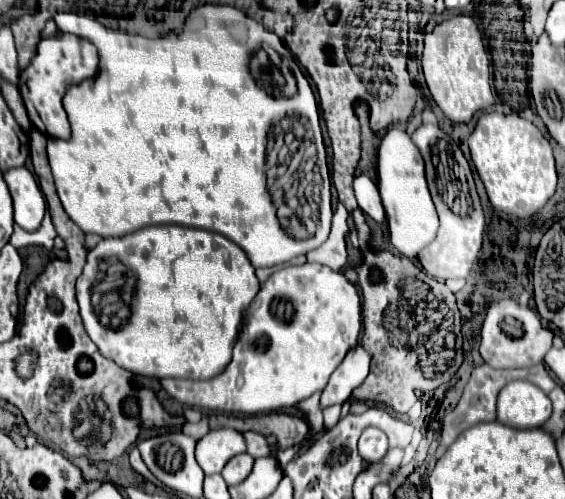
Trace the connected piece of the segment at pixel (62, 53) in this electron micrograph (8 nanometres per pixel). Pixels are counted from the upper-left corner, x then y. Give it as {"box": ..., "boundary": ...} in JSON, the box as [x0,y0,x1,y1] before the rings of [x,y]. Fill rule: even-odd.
{"box":[18,33,98,139],"boundary":[[[56,33],[54,37],[42,39],[38,43],[38,51],[34,59],[20,73],[20,83],[18,83],[18,89],[22,93],[32,125],[46,137],[68,139],[70,123],[62,107],[62,97],[70,85],[76,85],[88,77],[94,77],[96,71],[98,71],[98,51],[88,39],[76,37],[70,33]]]}

